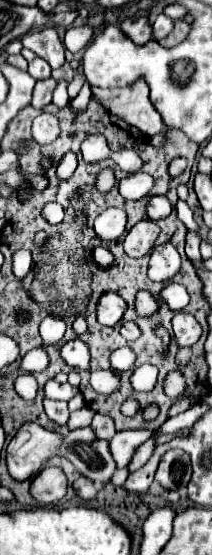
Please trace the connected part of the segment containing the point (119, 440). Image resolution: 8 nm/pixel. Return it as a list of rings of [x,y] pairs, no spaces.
[[[125,430],[125,432],[117,432],[113,436],[113,440],[109,442],[111,446],[111,454],[117,462],[117,468],[127,468],[135,450],[149,438],[153,438],[157,434],[157,430]]]

